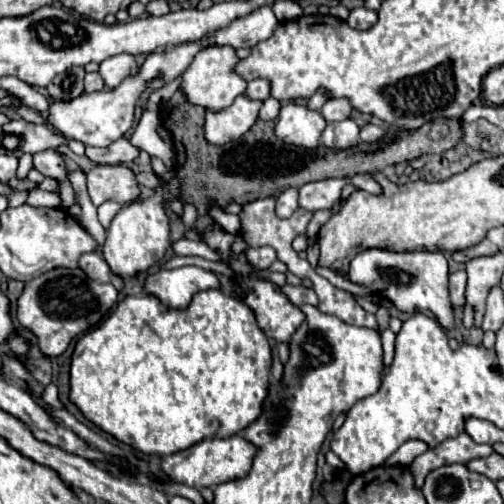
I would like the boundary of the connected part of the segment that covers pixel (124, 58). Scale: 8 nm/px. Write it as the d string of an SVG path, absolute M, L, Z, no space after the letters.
M122 53L122 55L114 55L106 61L102 61L98 73L102 75L102 79L106 83L106 89L116 89L126 77L138 73L138 65L132 55Z

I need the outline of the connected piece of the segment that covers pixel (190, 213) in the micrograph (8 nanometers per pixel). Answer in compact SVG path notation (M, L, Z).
M184 201L184 213L182 213L182 221L186 225L186 229L192 229L194 227L194 221L196 221L198 213L194 209L194 205L190 201Z

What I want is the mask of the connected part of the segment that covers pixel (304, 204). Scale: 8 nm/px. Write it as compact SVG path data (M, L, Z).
M354 177L306 183L300 187L300 207L308 211L330 209L340 199L340 193L346 185L354 185Z

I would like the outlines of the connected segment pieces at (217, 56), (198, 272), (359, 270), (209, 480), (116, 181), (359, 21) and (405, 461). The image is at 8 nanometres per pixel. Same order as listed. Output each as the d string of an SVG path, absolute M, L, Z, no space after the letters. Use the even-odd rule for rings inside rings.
M206 45L204 49L200 49L190 67L186 69L186 73L182 75L182 91L186 93L188 101L202 105L208 111L220 111L232 105L232 101L246 91L246 81L242 81L242 77L234 73L234 65L238 61L240 59L236 55L236 49L230 45Z
M178 267L160 269L146 277L146 291L156 295L164 305L172 309L184 309L194 293L204 289L218 289L218 277L202 267Z
M378 247L364 249L356 253L348 271L342 275L352 283L368 287L378 297L390 299L400 311L430 311L444 329L456 329L454 307L448 291L448 263L442 251L386 251Z
M234 435L228 439L206 439L206 441L192 445L190 449L168 455L160 463L160 467L170 479L174 479L178 483L186 483L188 487L196 487L196 489L216 487L220 483L234 481L238 477L246 477L256 453L258 453L258 447L250 445L250 441L246 441L242 435Z
M96 165L90 173L88 173L88 193L92 203L98 207L104 201L112 199L118 201L120 205L128 205L130 201L138 201L140 197L140 185L136 179L136 173L126 167L126 165Z
M356 7L350 11L350 17L348 17L348 25L352 29L360 29L360 31L366 31L370 29L372 25L376 25L378 21L378 15L376 11L370 11L366 7Z
M406 441L394 455L390 455L386 459L384 465L402 465L402 467L408 467L418 455L422 455L426 451L426 443L422 441Z

